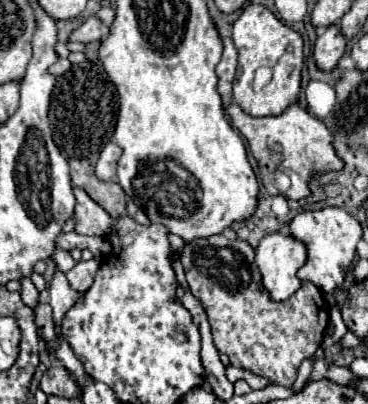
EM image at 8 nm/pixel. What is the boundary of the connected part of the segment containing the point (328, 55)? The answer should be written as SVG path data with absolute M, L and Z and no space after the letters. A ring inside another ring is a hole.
M332 24L324 30L324 34L318 36L318 40L314 44L314 60L320 70L330 72L342 58L344 50L346 50L346 38L344 38L340 26Z

